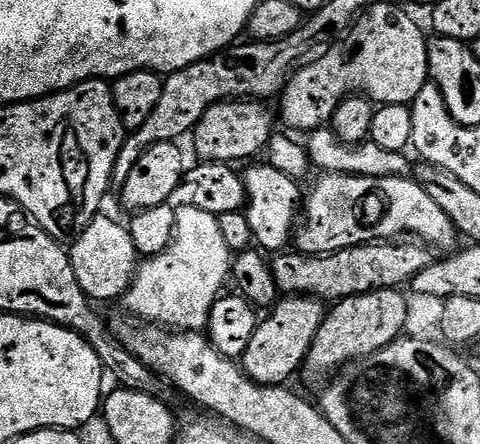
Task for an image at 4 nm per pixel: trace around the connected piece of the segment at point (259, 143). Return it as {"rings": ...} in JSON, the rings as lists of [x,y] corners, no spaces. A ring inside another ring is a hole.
{"rings":[[[231,99],[213,105],[194,128],[192,140],[194,149],[203,162],[237,163],[245,157],[254,157],[269,146],[271,137],[276,132],[274,121],[265,109],[265,104],[255,103],[250,99]]]}

